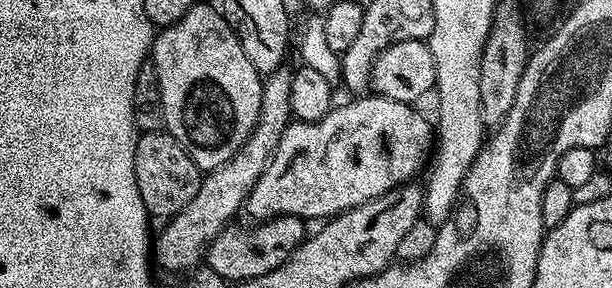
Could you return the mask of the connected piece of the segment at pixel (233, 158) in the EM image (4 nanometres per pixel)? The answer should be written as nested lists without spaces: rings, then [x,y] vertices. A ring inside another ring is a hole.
[[[286,69],[272,71],[265,76],[256,126],[249,138],[243,142],[247,143],[243,147],[239,146],[225,163],[203,174],[196,197],[192,197],[190,204],[167,222],[170,224],[163,229],[159,239],[157,236],[156,255],[157,258],[158,255],[162,258],[164,266],[171,267],[174,271],[186,271],[197,263],[201,264],[214,238],[226,230],[233,220],[230,218],[233,217],[234,211],[241,205],[243,208],[249,200],[250,191],[259,177],[266,172],[266,165],[274,154],[286,124],[291,122],[290,77],[291,72]]]

